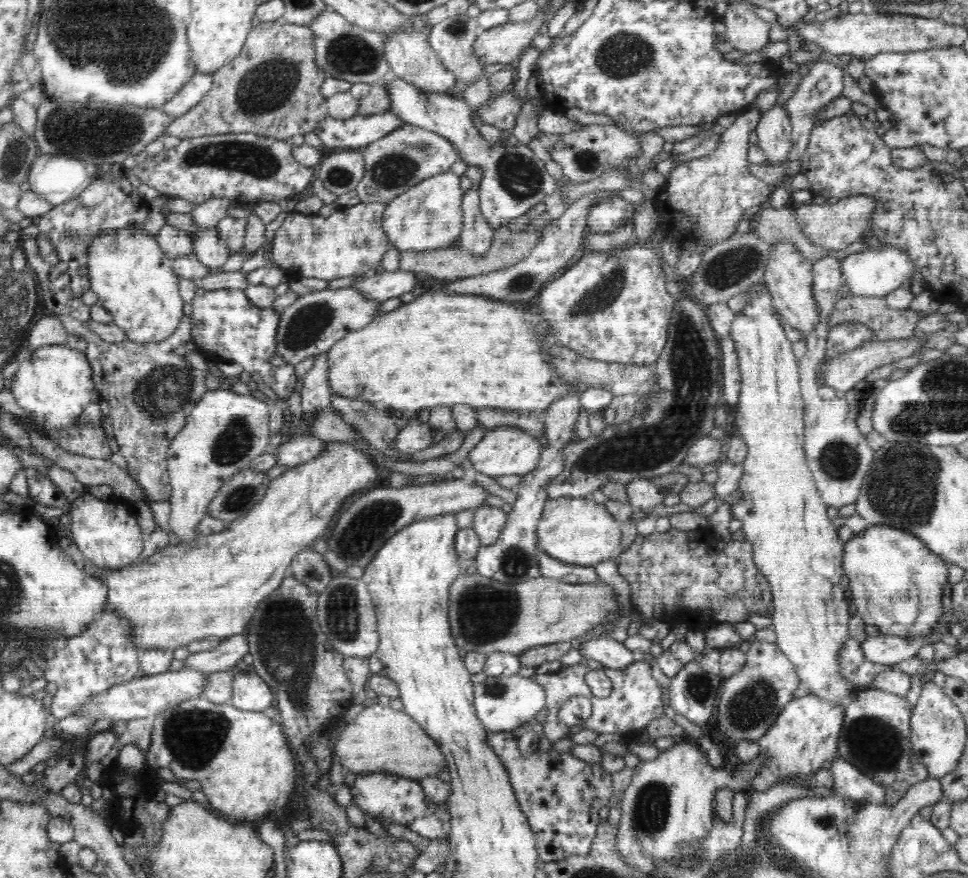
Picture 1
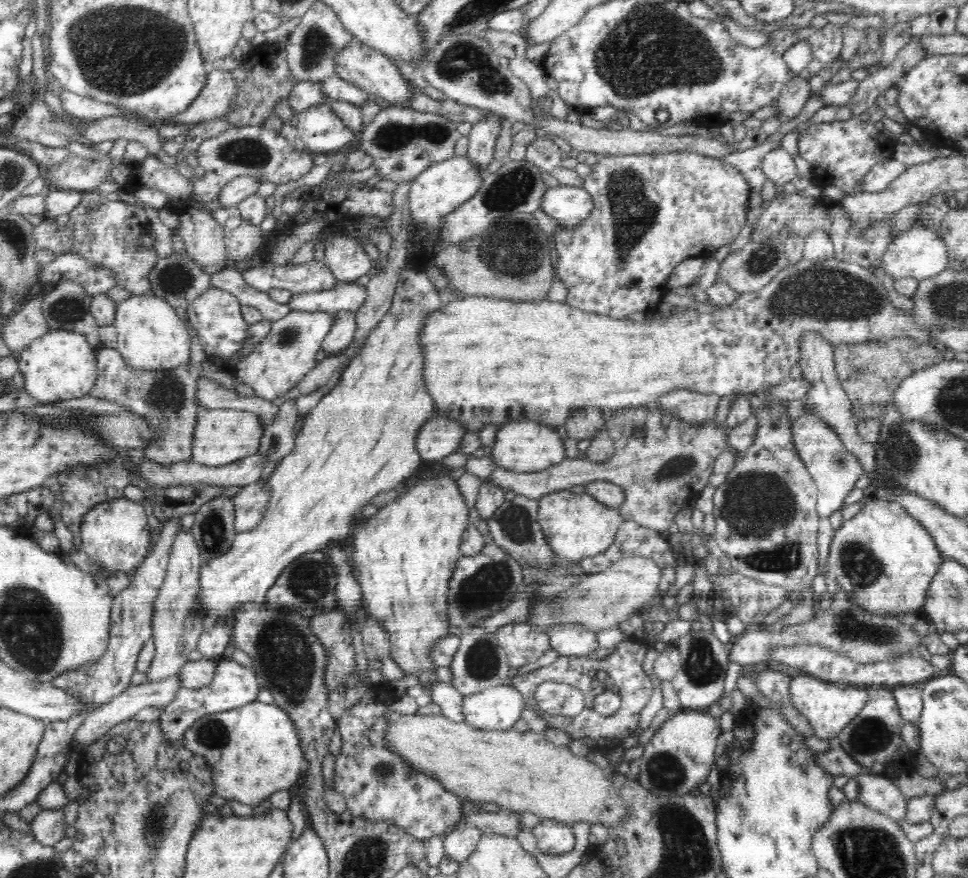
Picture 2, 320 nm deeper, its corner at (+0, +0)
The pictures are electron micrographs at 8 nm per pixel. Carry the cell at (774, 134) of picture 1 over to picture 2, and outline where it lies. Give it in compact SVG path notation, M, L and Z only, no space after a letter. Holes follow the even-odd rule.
M781 146L768 152L762 160L761 167L766 178L779 189L798 176L798 170L792 157L792 154Z

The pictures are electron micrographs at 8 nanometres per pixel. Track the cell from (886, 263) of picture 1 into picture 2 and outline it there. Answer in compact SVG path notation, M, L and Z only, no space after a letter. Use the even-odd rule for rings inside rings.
M914 224L907 231L898 233L888 246L888 250L884 252L882 262L880 262L882 271L896 280L912 277L919 281L942 273L951 265L946 243L932 229L918 224Z

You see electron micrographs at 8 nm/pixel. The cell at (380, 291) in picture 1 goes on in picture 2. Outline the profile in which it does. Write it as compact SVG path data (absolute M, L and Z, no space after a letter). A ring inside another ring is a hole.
M340 281L334 288L295 294L288 302L289 309L300 312L358 311L366 298L366 289L355 281Z

